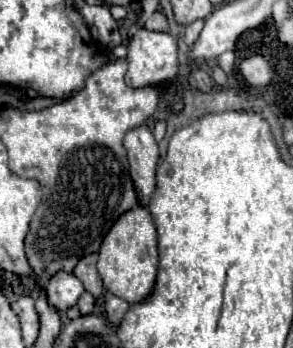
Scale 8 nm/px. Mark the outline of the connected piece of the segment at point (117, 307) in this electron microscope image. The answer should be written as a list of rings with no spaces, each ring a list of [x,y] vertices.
[[[110,293],[106,295],[104,307],[106,307],[108,321],[110,321],[114,327],[118,327],[118,325],[122,323],[122,319],[124,319],[126,311],[130,309],[130,305],[128,305],[124,299],[120,299],[120,297],[116,297],[116,295],[110,295]]]

